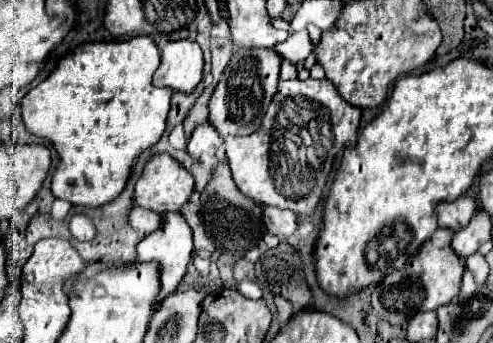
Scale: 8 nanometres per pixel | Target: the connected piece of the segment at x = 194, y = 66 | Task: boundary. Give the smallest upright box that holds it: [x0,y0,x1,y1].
[154,41,202,91]

